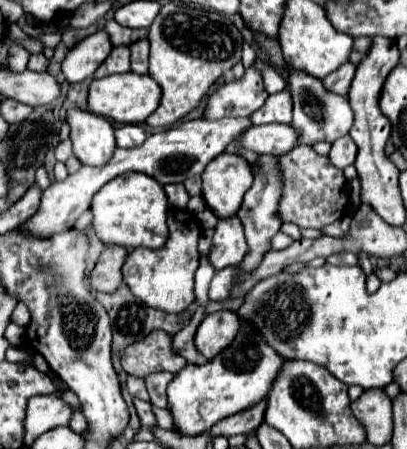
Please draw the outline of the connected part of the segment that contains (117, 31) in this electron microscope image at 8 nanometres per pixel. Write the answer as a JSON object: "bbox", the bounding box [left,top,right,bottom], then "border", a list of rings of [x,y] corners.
{"bbox":[105,19,147,45],"border":[[[109,19],[105,23],[105,31],[109,33],[109,39],[113,45],[131,45],[133,41],[147,37],[147,29],[129,29],[119,25],[115,19]]]}

